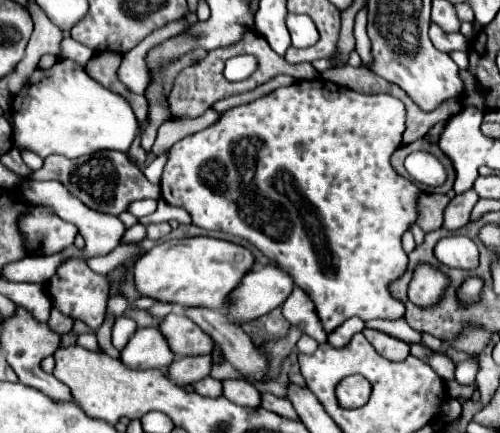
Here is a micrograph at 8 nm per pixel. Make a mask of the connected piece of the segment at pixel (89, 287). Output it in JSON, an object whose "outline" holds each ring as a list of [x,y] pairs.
{"outline":[[[82,257],[64,259],[58,265],[56,273],[48,279],[46,293],[48,293],[54,309],[58,309],[60,313],[64,313],[72,319],[84,321],[92,331],[100,329],[100,325],[106,319],[106,303],[108,303],[108,295],[110,295],[110,281],[108,281],[106,275],[94,273],[86,265],[86,259],[82,259]]]}

